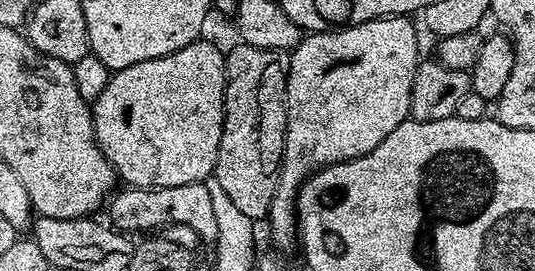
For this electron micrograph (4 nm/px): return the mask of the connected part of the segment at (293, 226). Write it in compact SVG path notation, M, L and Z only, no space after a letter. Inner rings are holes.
M407 16L379 17L361 25L346 25L331 31L312 31L291 50L287 62L288 122L284 132L284 158L280 160L280 179L276 194L268 209L266 224L272 232L272 241L280 249L295 246L298 241L298 190L312 174L326 165L349 161L366 155L410 117L410 91L414 87L416 66L422 60L416 29Z

